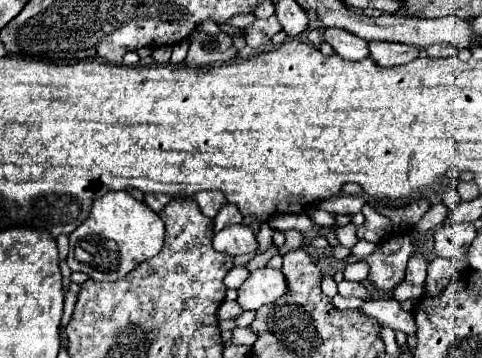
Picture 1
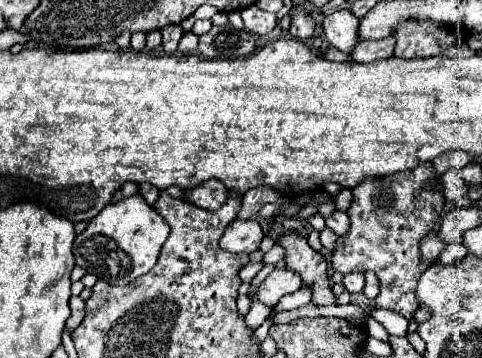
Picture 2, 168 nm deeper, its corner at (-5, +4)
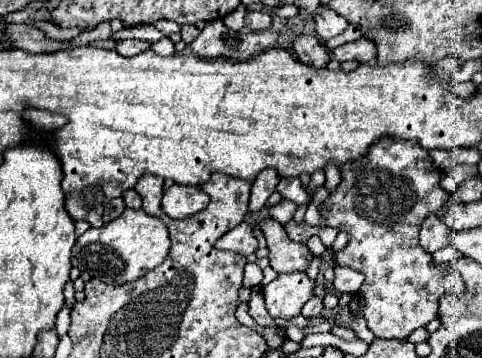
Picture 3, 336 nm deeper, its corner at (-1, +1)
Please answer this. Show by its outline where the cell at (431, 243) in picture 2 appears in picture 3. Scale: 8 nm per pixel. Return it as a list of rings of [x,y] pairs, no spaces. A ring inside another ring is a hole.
[[[428,216],[420,226],[420,246],[434,254],[436,250],[450,244],[450,228],[438,216]]]

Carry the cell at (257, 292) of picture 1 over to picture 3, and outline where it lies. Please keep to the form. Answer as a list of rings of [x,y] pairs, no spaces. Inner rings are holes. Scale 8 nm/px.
[[[306,272],[278,274],[268,286],[262,288],[266,306],[272,318],[294,318],[300,314],[302,306],[314,296],[316,280],[308,278]]]

